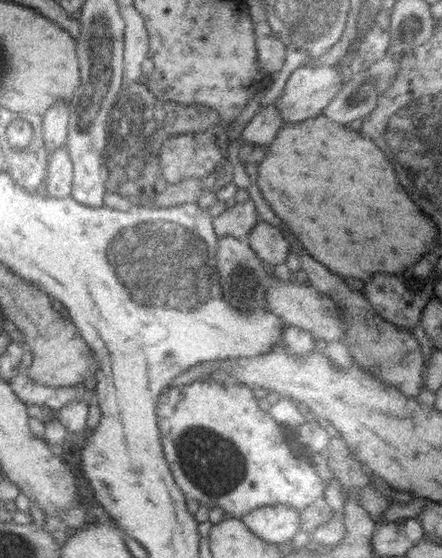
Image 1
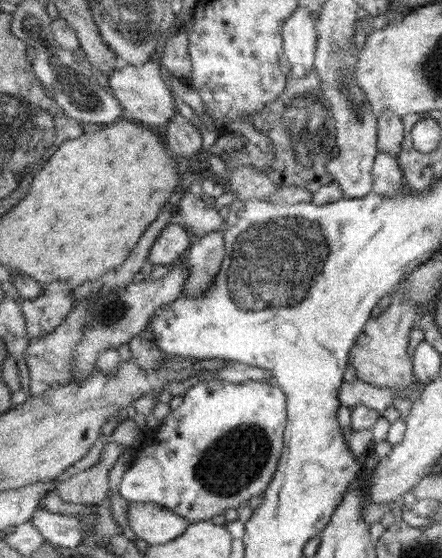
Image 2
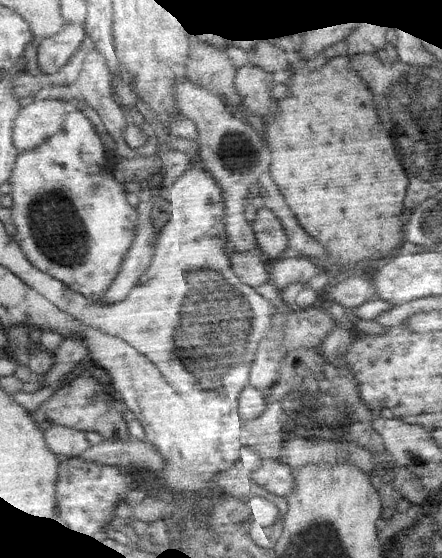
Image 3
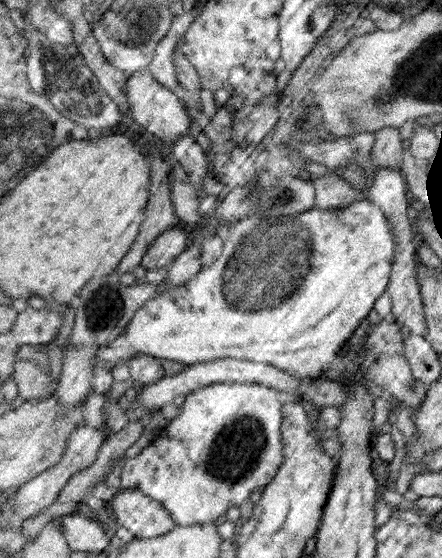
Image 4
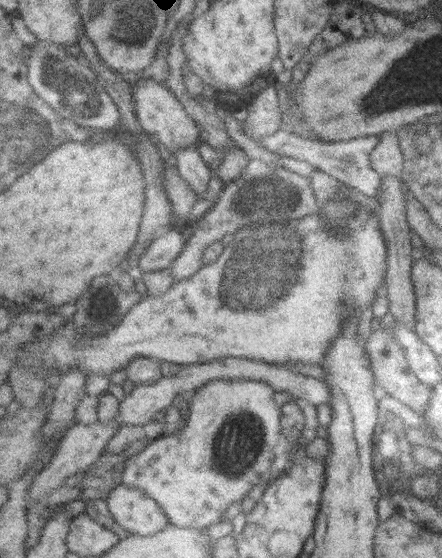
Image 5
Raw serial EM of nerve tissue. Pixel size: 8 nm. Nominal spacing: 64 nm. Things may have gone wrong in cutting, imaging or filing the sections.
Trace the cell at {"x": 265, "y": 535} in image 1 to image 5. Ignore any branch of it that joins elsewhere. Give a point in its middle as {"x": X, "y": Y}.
{"x": 132, "y": 508}

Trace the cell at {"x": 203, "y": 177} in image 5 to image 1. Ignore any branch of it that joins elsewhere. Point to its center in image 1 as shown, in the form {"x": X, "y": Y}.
{"x": 261, "y": 129}

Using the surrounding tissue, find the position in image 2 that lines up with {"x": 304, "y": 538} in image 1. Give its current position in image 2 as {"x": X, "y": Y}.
{"x": 133, "y": 540}

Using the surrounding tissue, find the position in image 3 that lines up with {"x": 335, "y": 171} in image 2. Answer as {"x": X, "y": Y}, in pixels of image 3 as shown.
{"x": 268, "y": 417}

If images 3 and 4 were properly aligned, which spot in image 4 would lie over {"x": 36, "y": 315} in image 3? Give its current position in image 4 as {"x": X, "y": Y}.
{"x": 323, "y": 440}

